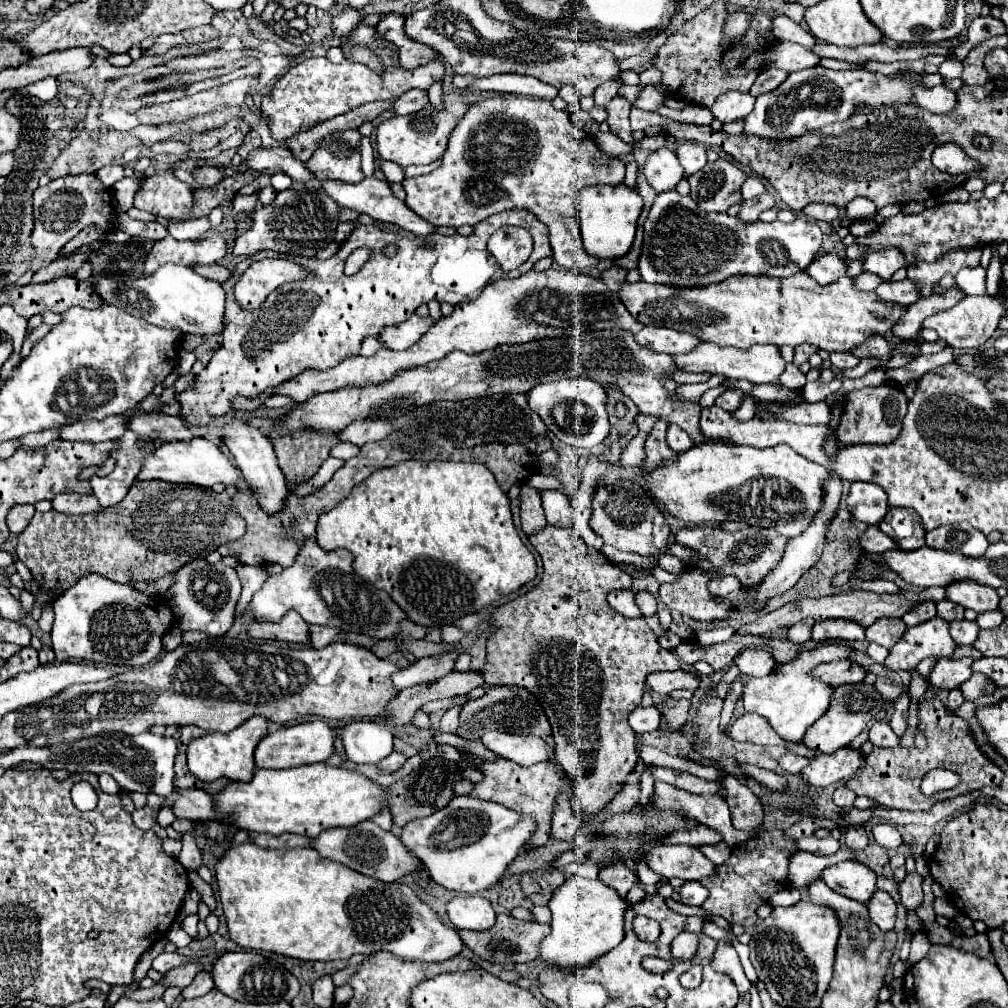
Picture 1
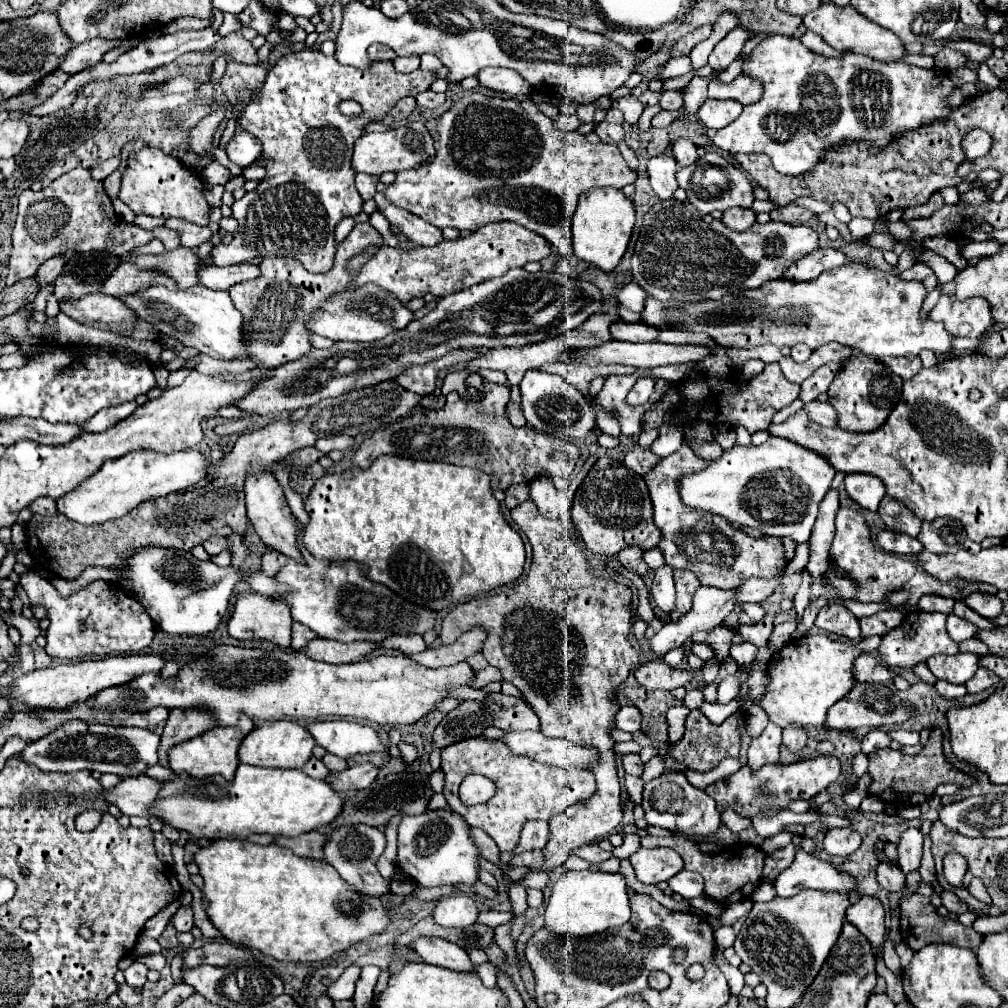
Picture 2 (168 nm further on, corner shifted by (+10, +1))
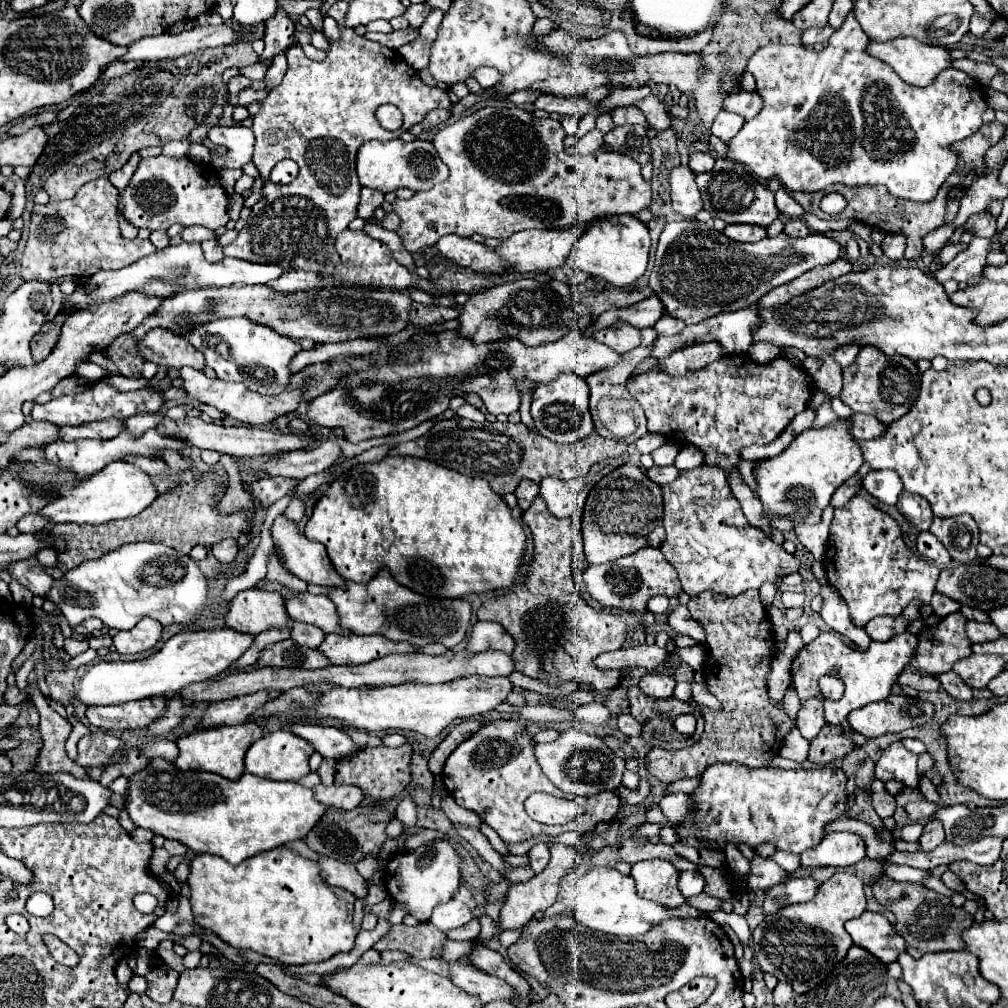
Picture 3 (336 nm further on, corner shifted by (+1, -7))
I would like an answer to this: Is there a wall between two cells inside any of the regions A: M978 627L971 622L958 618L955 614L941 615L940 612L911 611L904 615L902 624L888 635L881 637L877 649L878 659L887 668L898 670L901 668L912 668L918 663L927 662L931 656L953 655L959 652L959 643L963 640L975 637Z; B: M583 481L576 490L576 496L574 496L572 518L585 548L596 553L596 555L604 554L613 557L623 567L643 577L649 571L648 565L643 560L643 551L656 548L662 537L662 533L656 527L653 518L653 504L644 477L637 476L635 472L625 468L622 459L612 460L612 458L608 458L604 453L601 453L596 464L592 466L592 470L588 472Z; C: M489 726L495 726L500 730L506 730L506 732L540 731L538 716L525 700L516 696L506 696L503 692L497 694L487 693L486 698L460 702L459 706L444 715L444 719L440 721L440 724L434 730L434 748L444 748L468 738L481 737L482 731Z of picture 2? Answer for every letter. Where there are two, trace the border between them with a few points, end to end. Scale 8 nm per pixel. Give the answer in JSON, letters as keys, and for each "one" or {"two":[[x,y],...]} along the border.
{"A":{"two":[[947,615],[944,625],[945,630],[958,643]]},"B":{"two":[[643,550],[636,546],[626,546],[612,556]]},"C":"one"}

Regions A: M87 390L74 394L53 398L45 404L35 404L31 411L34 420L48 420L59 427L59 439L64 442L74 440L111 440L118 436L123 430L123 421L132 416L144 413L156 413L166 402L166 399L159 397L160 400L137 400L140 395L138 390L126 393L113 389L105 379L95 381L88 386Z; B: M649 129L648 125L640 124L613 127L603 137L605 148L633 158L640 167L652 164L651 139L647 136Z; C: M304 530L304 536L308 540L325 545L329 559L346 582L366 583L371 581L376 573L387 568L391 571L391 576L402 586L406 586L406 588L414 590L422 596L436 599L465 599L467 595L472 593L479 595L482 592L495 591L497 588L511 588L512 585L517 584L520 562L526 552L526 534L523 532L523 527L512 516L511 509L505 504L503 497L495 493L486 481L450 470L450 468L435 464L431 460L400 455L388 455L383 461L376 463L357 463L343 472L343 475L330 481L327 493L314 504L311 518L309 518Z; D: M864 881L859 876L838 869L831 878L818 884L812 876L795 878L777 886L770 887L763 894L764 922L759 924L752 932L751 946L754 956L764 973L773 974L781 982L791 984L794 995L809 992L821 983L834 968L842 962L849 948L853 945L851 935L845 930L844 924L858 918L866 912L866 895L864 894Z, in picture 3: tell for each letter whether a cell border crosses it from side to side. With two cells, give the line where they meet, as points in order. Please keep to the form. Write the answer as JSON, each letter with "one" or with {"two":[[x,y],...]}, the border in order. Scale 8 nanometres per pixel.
{"A":{"two":[[122,421],[117,418],[104,418],[79,425],[61,425],[59,427]]},"B":"one","C":"one","D":{"two":[[820,884],[810,899],[787,904],[766,917]]}}

